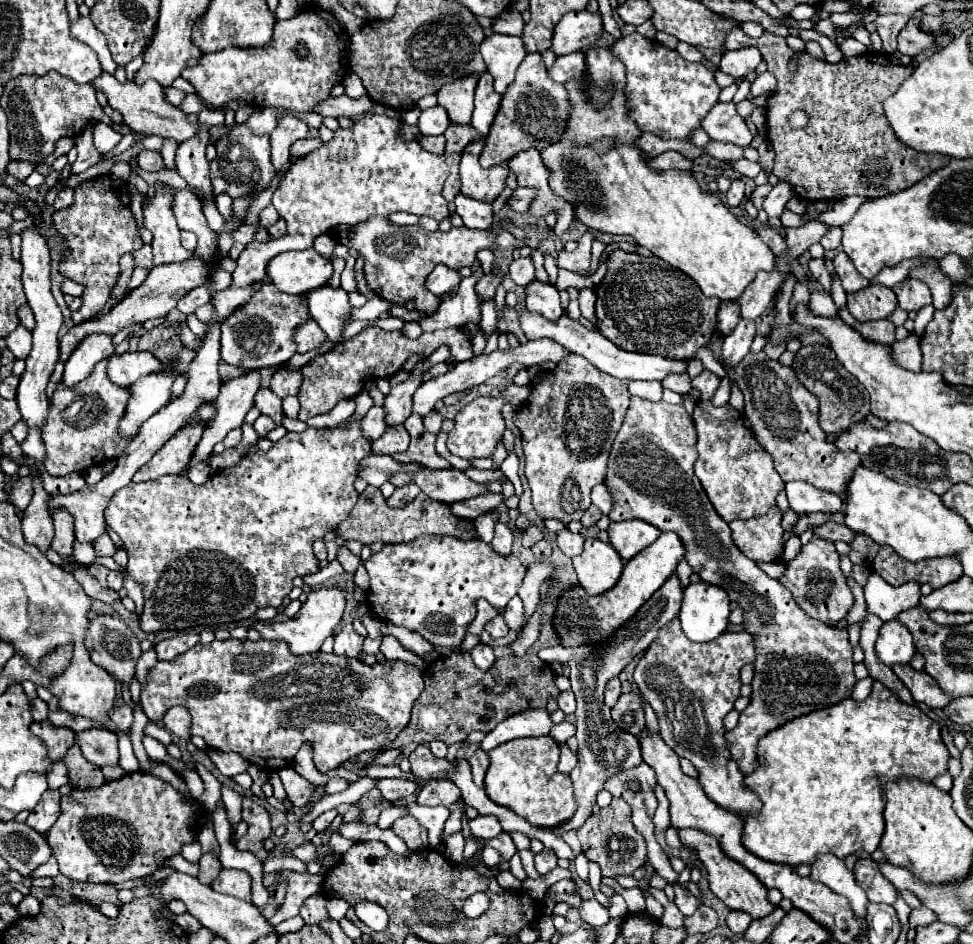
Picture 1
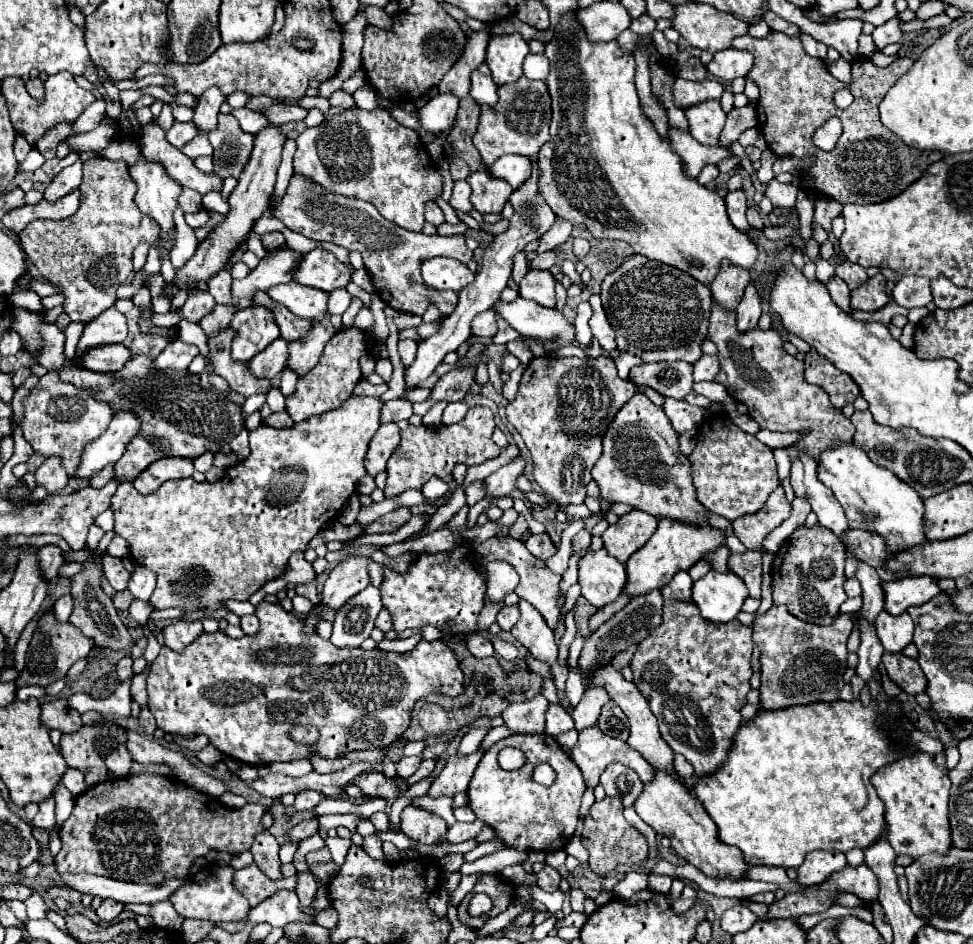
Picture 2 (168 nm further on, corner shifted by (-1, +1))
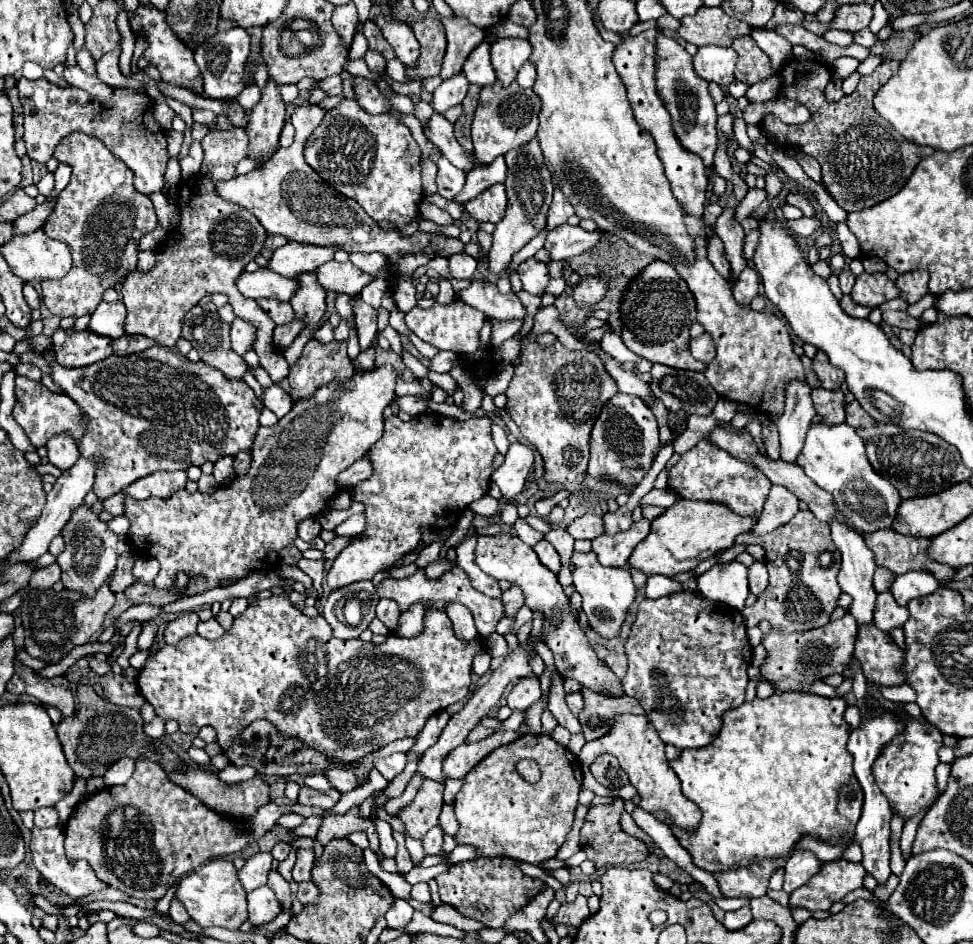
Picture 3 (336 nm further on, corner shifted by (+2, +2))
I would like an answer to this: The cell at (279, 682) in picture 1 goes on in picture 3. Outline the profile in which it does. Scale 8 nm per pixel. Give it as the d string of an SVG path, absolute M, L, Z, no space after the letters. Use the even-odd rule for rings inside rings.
M279 593L279 595L271 595L267 599L257 599L255 603L259 603L259 607L247 607L245 613L241 613L239 617L235 617L235 623L231 627L231 631L227 631L221 639L217 641L209 641L201 635L193 635L193 637L185 637L181 641L181 645L163 645L153 657L147 659L145 667L141 669L139 677L137 677L137 687L141 691L141 695L153 705L155 713L169 721L169 719L175 719L179 723L179 729L183 733L189 733L189 735L197 735L201 727L205 725L211 725L215 731L217 731L217 743L221 745L221 749L229 749L229 745L237 739L237 733L241 733L245 727L249 727L255 719L271 719L273 725L277 725L277 729L283 733L283 735L295 735L295 737L301 737L305 743L313 745L313 749L325 753L327 757L339 761L339 763L353 763L353 761L359 761L361 757L365 757L369 751L375 751L379 747L385 747L387 743L391 741L397 741L397 739L403 739L403 737L415 737L423 725L427 723L427 719L461 701L467 693L469 693L469 683L471 683L471 661L473 657L483 649L481 645L481 639L477 639L475 643L467 645L463 641L459 641L453 633L453 625L447 621L447 613L445 611L437 611L437 609L429 609L425 613L425 631L419 635L419 637L411 637L411 639L401 639L397 635L389 635L389 639L383 643L383 645L375 645L375 643L365 643L361 639L337 639L333 637L331 633L331 627L329 623L319 615L315 619L303 615L297 607L291 605L291 601L287 599L287 593Z

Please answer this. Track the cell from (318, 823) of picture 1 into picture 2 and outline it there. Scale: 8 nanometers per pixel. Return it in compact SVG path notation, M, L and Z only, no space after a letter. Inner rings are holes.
M310 818L310 820L302 820L300 824L296 824L294 828L290 828L288 836L286 836L286 842L300 842L312 834L318 832L318 820L316 818Z

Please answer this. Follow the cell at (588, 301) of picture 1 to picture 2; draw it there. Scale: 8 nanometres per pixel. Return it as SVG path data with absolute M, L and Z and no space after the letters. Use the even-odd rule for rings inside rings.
M592 296L590 298L590 306L594 310L592 318L590 318L590 328L592 328L592 334L594 338L600 342L600 346L606 350L606 352L612 352L616 350L616 342L614 342L614 330L612 326L608 324L606 320L606 312L600 304L600 298L598 296Z

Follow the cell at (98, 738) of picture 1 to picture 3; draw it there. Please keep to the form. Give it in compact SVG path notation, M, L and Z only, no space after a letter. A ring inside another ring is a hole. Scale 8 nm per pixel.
M125 757L125 759L121 759L121 761L115 761L115 763L109 767L109 771L103 775L105 785L107 785L107 787L113 787L113 785L123 785L123 783L127 783L129 777L133 775L133 769L135 769L135 761L129 759L129 757Z

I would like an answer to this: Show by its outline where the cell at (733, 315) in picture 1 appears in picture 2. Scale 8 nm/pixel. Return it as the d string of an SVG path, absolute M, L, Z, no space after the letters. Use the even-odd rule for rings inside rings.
M722 260L720 272L714 278L710 290L712 290L712 296L716 302L720 302L724 308L734 310L744 294L744 284L748 284L750 280L752 278L750 278L748 270L744 270L742 266L736 266L734 262Z

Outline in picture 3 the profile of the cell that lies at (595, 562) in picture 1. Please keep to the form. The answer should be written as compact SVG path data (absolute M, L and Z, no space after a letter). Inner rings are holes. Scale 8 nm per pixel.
M573 553L573 585L583 597L583 611L589 619L589 625L603 637L615 637L623 625L625 613L635 599L635 585L627 567L603 567L597 561L597 555L591 553Z

